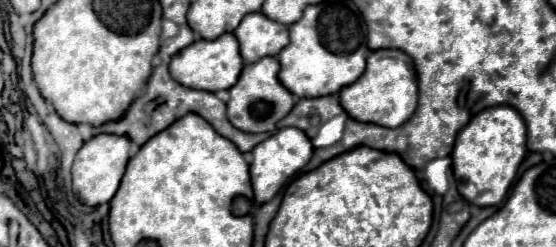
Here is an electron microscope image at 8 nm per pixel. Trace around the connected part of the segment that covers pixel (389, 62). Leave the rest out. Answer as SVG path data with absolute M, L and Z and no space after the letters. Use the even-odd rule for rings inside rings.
M374 50L368 56L364 74L340 90L340 104L346 114L358 122L372 122L386 128L398 128L410 120L416 110L418 82L412 58L400 50Z

